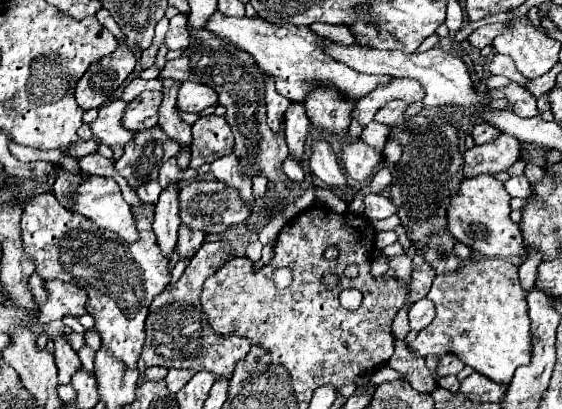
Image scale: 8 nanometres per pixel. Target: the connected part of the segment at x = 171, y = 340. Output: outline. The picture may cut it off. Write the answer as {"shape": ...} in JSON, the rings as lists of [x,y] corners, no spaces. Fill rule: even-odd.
{"shape":[[[224,240],[202,244],[202,248],[196,252],[188,268],[184,270],[182,278],[152,300],[146,316],[146,342],[142,346],[142,354],[136,366],[140,372],[144,372],[144,366],[194,368],[194,370],[210,370],[220,378],[220,376],[230,376],[234,372],[236,362],[246,358],[250,350],[250,340],[242,336],[214,334],[214,330],[210,330],[210,320],[206,318],[206,314],[202,314],[200,306],[204,280],[232,258],[236,258],[236,254],[232,246]]]}

